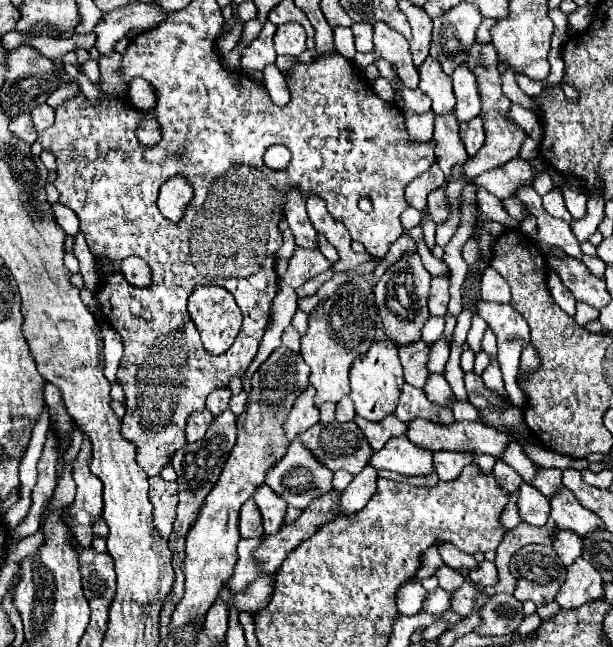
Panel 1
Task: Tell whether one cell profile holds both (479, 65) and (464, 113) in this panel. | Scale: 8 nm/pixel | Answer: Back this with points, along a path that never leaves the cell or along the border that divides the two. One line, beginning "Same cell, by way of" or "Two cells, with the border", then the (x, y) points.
Two cells, with the border (464, 65), (467, 65), (467, 68), (471, 72), (473, 72), (476, 78), (477, 88), (479, 89), (481, 101), (480, 116)

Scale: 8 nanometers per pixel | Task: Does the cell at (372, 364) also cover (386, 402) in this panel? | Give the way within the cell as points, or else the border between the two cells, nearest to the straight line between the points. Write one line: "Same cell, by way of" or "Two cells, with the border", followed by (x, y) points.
Same cell, by way of (372, 386)

